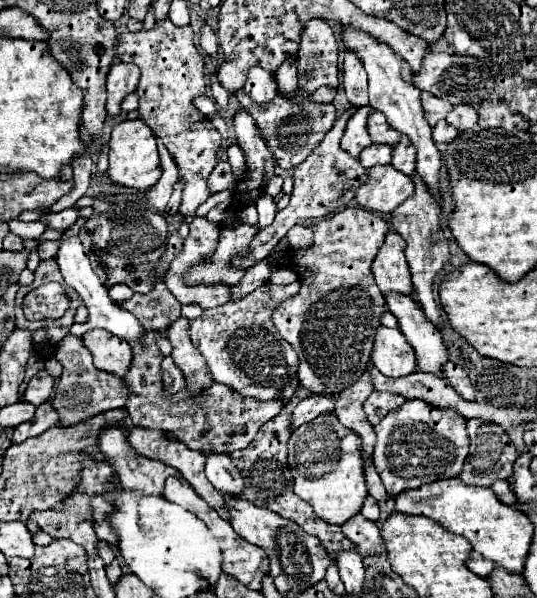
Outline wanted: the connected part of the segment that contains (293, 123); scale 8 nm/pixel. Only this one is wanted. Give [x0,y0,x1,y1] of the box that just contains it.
[236,89,336,171]

